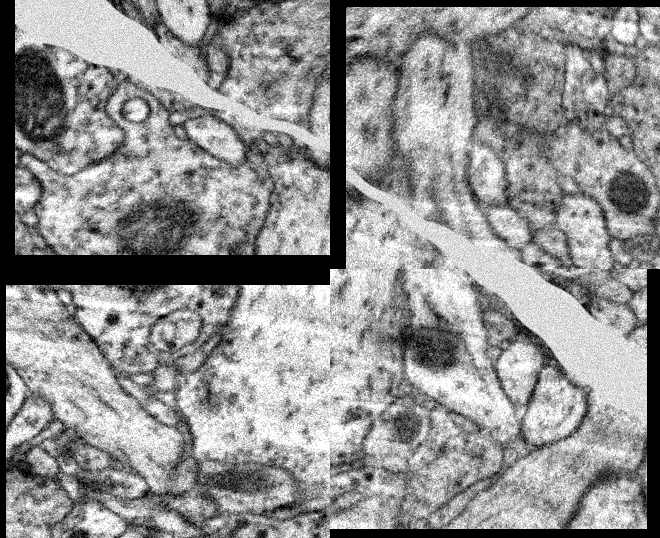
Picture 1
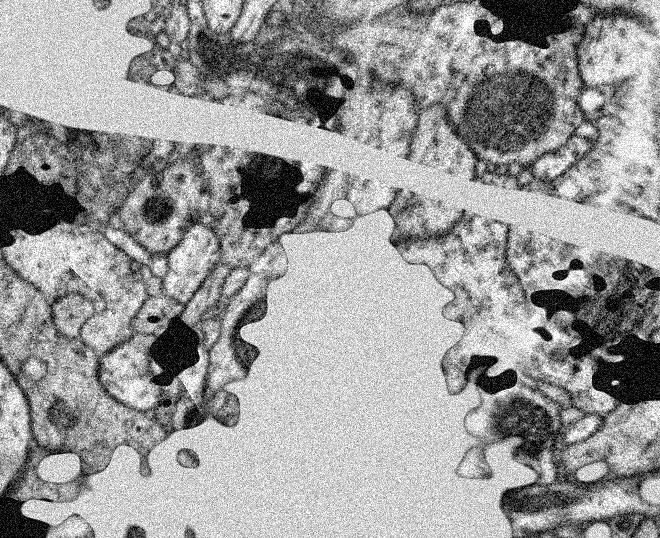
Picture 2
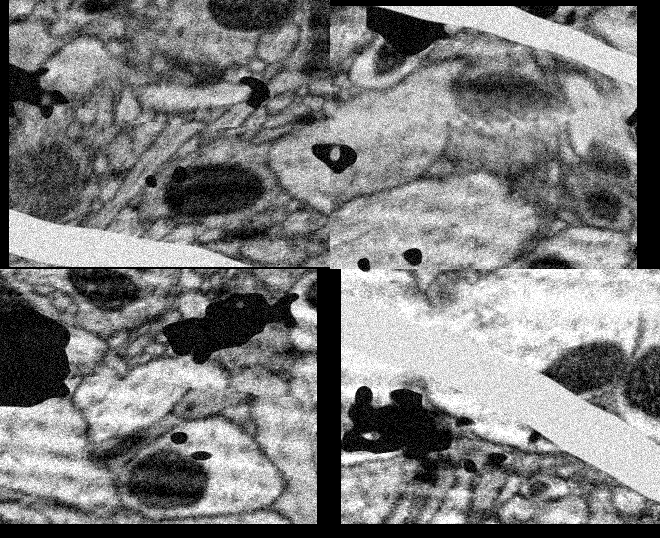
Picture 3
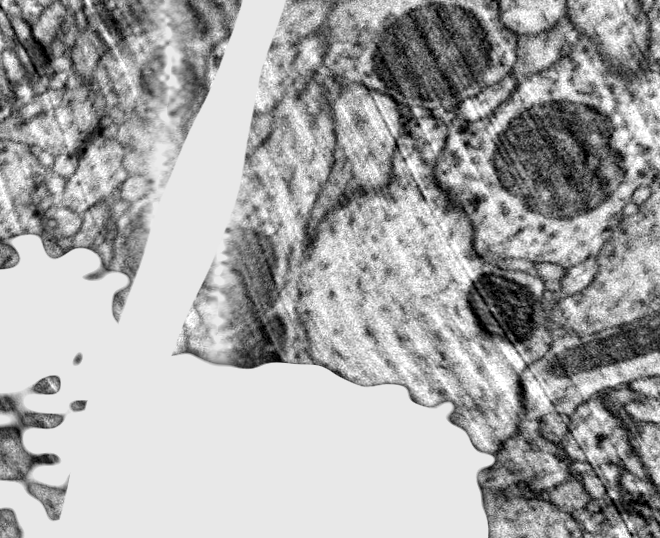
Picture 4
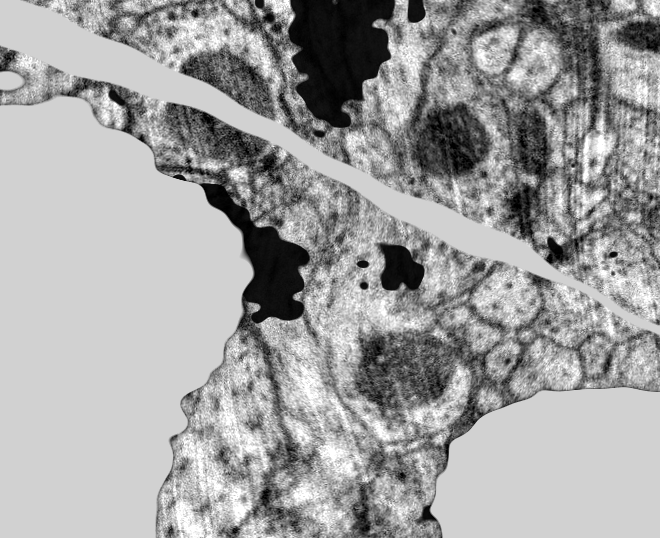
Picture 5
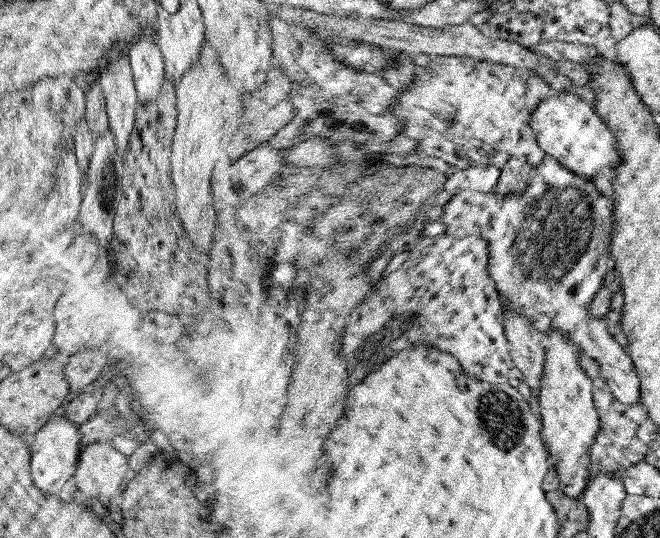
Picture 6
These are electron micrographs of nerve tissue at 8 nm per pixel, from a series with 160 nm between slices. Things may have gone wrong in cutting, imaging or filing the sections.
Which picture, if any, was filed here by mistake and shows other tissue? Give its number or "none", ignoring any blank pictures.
3

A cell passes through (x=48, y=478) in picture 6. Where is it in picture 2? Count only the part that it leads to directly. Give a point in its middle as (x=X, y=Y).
(x=121, y=371)

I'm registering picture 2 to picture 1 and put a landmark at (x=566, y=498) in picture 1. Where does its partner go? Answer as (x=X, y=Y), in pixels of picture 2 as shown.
(x=102, y=450)

